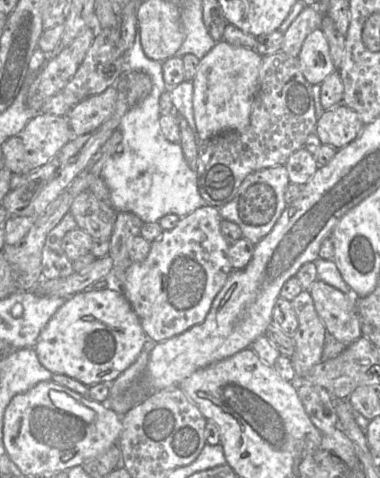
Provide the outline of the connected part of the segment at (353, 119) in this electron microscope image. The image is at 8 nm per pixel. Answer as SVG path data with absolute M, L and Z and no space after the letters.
M340 103L323 112L317 120L315 133L322 144L337 150L355 140L363 127L364 123L358 114L345 104Z

